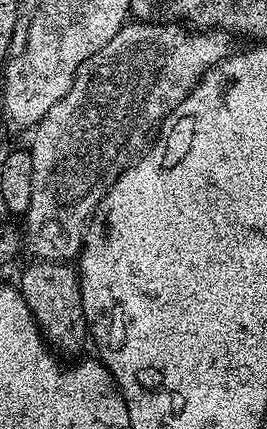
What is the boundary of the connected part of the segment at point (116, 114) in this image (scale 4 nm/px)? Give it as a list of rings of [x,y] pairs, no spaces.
[[[127,22],[121,27],[119,34],[115,34],[115,38],[111,38],[111,42],[107,42],[107,46],[103,46],[103,50],[91,54],[91,58],[87,58],[87,62],[83,62],[83,66],[79,66],[79,70],[71,82],[71,90],[67,90],[67,94],[63,94],[63,98],[59,98],[59,102],[55,102],[55,106],[51,106],[51,110],[47,110],[47,114],[31,132],[33,145],[28,149],[31,154],[31,206],[25,211],[23,217],[23,223],[25,223],[25,226],[23,225],[23,248],[25,252],[26,250],[30,252],[33,260],[69,262],[80,253],[81,243],[85,240],[85,227],[89,225],[93,211],[99,206],[99,202],[105,197],[107,190],[111,186],[115,186],[117,179],[123,175],[138,153],[150,143],[151,137],[160,129],[165,117],[173,111],[175,106],[179,106],[179,102],[183,102],[183,98],[187,98],[187,94],[191,94],[193,87],[205,77],[205,71],[230,56],[235,48],[233,40],[234,37],[227,32],[186,30],[173,22]]]

